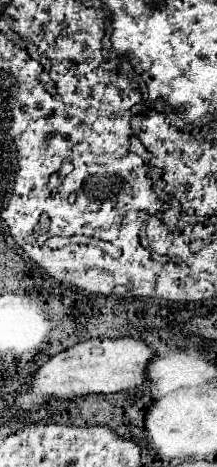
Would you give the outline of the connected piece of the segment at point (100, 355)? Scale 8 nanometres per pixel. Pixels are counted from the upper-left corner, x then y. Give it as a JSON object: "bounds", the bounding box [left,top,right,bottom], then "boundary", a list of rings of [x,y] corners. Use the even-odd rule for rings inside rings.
{"bounds":[16,336,154,410],"boundary":[[[98,336],[86,342],[80,342],[48,360],[34,376],[28,390],[22,390],[16,398],[16,404],[24,410],[38,408],[46,404],[50,396],[62,400],[84,396],[84,394],[114,394],[122,390],[136,388],[146,382],[146,366],[154,358],[154,350],[140,338],[106,338]]]}

